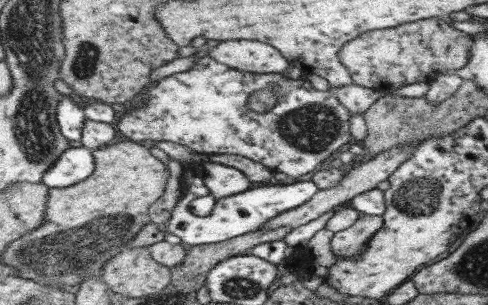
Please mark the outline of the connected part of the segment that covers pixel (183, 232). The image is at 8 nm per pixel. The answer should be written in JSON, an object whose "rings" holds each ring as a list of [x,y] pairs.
{"rings":[[[181,163],[180,185],[181,197],[179,203],[173,208],[172,217],[166,227],[167,231],[177,235],[191,246],[224,242],[249,232],[255,232],[261,229],[267,220],[279,215],[279,212],[283,213],[307,203],[320,190],[315,181],[311,179],[292,184],[277,183],[271,186],[253,186],[243,193],[216,199],[211,213],[208,216],[200,217],[191,211],[191,203],[199,197],[207,197],[211,191],[205,185],[199,164]]]}

